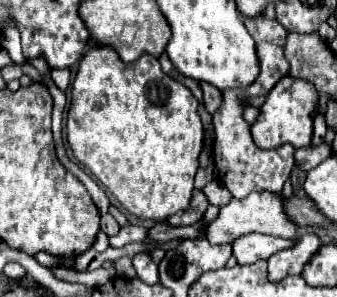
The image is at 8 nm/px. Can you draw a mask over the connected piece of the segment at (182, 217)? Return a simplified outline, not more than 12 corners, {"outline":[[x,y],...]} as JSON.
{"outline":[[201,190],[185,212],[169,216],[171,226],[191,226],[203,218],[209,202]]}

